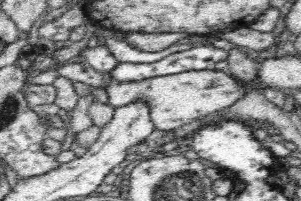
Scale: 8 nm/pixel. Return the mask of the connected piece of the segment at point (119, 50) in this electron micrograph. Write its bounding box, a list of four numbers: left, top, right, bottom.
[98,29,192,63]

